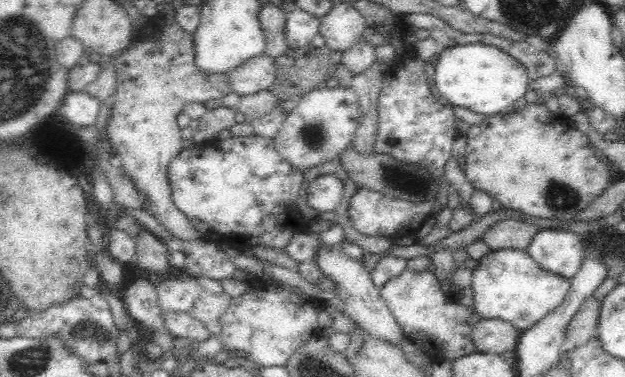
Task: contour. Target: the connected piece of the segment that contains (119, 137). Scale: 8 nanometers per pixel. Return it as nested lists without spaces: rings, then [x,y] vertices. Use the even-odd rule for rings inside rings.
[[[171,16],[167,23],[163,23],[163,35],[159,39],[147,35],[147,39],[134,42],[130,51],[113,61],[116,69],[117,90],[115,95],[116,104],[106,123],[106,137],[113,154],[119,155],[123,163],[122,171],[131,180],[135,190],[145,196],[145,211],[149,212],[171,236],[183,241],[197,241],[207,239],[202,233],[195,229],[190,219],[180,212],[171,199],[171,190],[167,181],[167,169],[169,163],[186,147],[186,141],[182,138],[181,128],[177,126],[175,117],[182,113],[187,104],[201,103],[206,101],[222,101],[232,93],[228,75],[206,75],[202,73],[194,63],[193,34],[185,32]]]

